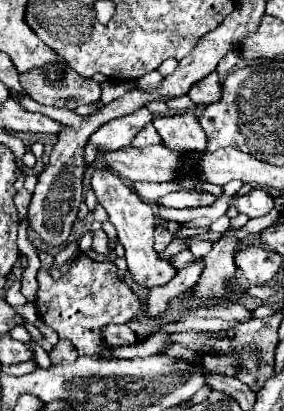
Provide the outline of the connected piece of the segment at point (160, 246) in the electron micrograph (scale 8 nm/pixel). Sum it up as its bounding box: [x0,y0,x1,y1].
[154,224,172,252]

